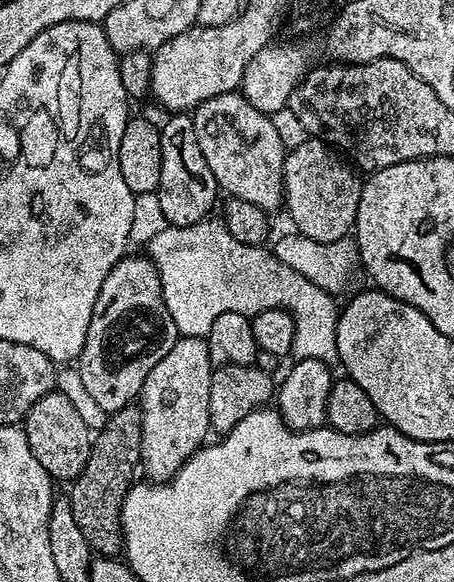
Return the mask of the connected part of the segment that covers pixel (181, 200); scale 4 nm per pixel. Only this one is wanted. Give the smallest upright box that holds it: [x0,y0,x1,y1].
[155,114,218,228]

